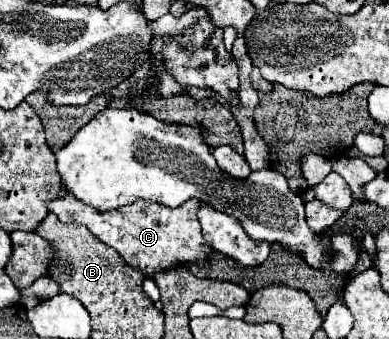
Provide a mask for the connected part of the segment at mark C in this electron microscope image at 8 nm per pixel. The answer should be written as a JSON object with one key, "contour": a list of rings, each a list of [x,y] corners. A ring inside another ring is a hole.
{"contour":[[[67,189],[61,191],[61,195],[47,203],[47,209],[55,213],[63,223],[79,223],[87,225],[89,231],[99,237],[105,245],[113,247],[131,267],[137,267],[145,273],[145,277],[153,277],[153,273],[171,269],[181,263],[197,263],[203,265],[211,253],[211,247],[203,243],[199,221],[195,219],[195,211],[199,209],[197,199],[189,199],[181,207],[163,207],[153,203],[143,203],[141,199],[119,207],[117,213],[111,211],[97,211],[95,207],[81,203],[75,195],[71,195]]]}

